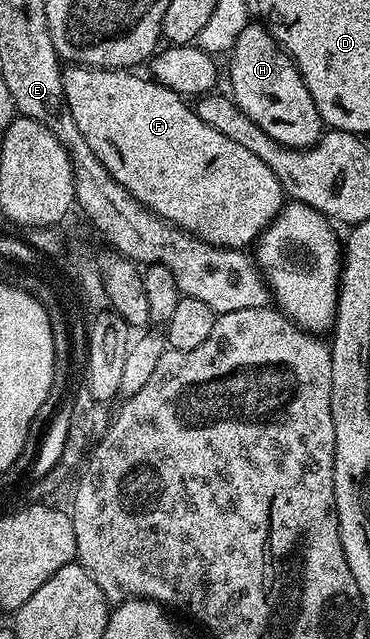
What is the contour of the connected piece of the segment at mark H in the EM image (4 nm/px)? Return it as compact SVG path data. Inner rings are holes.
M250 21L238 34L228 63L228 79L232 82L231 98L274 141L283 147L313 147L320 140L322 124L314 105L314 97L306 89L296 62L278 45L263 22Z

